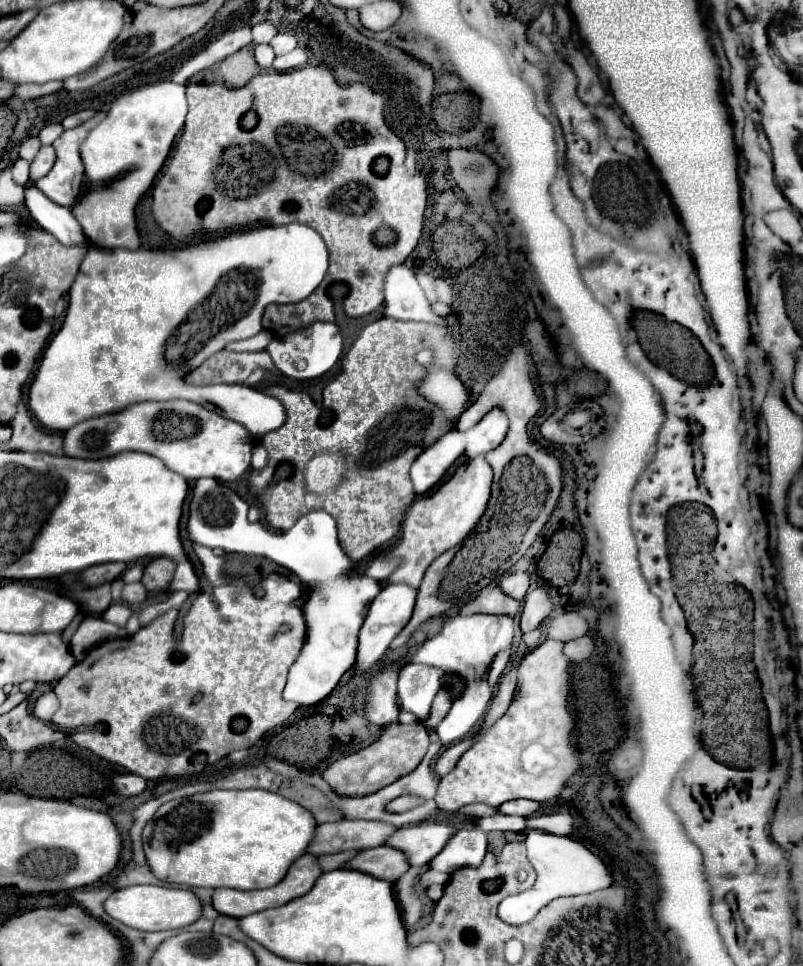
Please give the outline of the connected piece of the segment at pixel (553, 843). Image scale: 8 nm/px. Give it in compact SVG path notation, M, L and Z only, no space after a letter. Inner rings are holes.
M528 830L526 850L528 850L528 860L532 862L538 878L530 890L508 896L500 902L498 914L508 924L530 922L538 914L538 910L542 910L554 898L592 894L596 890L604 890L604 888L612 886L612 874L610 874L608 866L596 854L592 854L582 842L576 842L566 836L546 834L540 830Z

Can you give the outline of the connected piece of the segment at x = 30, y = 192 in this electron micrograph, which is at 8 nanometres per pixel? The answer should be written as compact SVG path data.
M34 186L26 188L26 208L30 210L32 218L50 234L54 234L62 244L66 246L78 246L86 244L86 236L82 232L82 226L78 226L78 220L74 218L70 208L62 208L42 196L42 192Z

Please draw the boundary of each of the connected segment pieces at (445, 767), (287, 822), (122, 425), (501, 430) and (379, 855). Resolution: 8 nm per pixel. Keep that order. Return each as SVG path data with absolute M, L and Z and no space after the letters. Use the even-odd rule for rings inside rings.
M470 736L470 738L466 738L466 740L462 740L462 742L456 742L454 746L450 746L450 748L446 748L442 754L440 754L440 758L438 758L438 762L436 762L436 774L440 774L440 776L444 776L444 774L448 774L454 766L456 766L456 762L458 762L458 758L476 742L476 738L478 736Z
M210 790L210 792L202 792L202 794L194 794L188 798L176 798L170 800L166 804L160 806L160 810L154 814L154 818L146 824L144 834L142 834L142 842L144 842L144 852L146 852L146 860L152 868L152 874L158 880L164 880L168 884L184 884L184 886L204 886L204 882L254 882L252 886L230 886L236 890L258 890L258 888L270 888L276 886L284 876L286 870L290 868L290 862L294 862L294 858L300 858L306 852L306 846L310 846L310 838L314 838L314 830L316 830L318 822L314 822L314 816L298 806L298 802L290 802L288 798L282 798L280 794L274 794L270 790Z
M190 400L140 402L126 410L90 418L64 434L64 452L72 458L108 458L124 450L146 452L160 458L186 480L214 478L236 482L250 472L256 438L238 422L228 420Z
M502 408L490 410L476 426L466 430L466 456L474 458L494 450L508 432L508 418Z
M380 846L360 852L350 864L346 864L346 868L356 868L366 874L374 874L376 878L396 882L400 874L408 870L408 862L400 850L390 846Z

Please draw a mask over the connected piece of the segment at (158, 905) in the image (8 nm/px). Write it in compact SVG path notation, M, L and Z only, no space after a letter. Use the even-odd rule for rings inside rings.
M128 886L116 890L106 902L106 912L120 920L122 924L138 930L180 930L202 916L200 898L186 888L170 888L170 886Z

